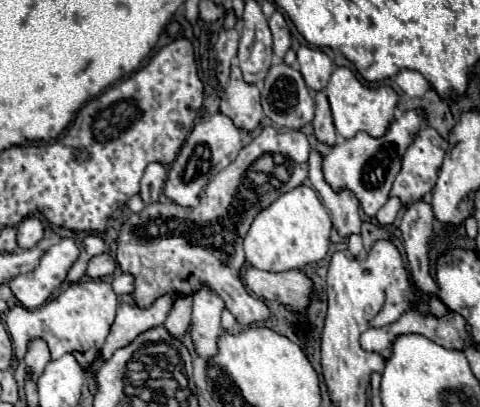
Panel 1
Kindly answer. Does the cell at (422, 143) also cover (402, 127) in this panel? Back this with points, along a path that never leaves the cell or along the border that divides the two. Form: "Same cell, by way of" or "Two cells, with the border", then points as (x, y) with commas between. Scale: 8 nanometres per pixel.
Two cells, with the border (390, 197), (389, 194), (393, 182), (402, 166), (402, 157), (405, 155), (409, 144), (413, 141), (415, 134), (425, 124)

